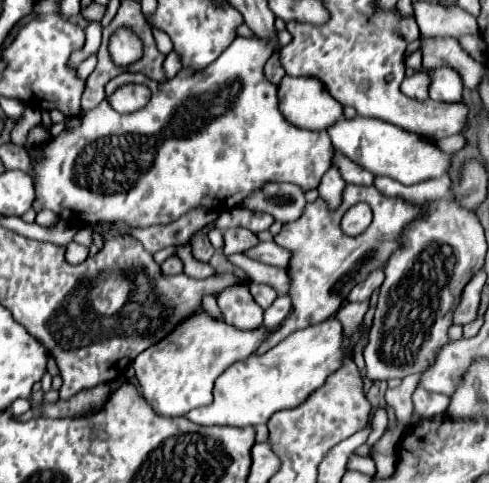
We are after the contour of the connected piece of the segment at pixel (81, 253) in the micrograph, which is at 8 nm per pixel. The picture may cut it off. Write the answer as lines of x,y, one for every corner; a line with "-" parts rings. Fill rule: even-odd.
71,241
71,243
67,245
67,261
69,261
69,263
77,265
77,263
83,263
87,257
89,257
89,249
87,249
87,247
77,245
75,241

